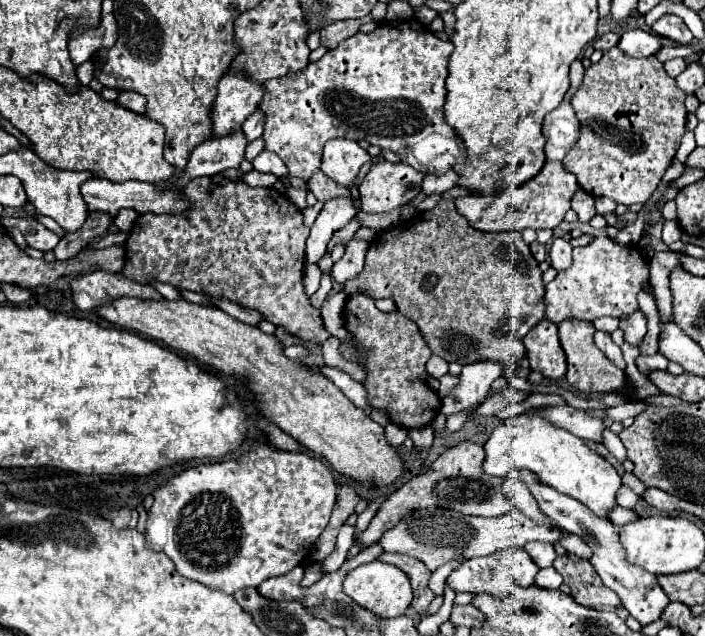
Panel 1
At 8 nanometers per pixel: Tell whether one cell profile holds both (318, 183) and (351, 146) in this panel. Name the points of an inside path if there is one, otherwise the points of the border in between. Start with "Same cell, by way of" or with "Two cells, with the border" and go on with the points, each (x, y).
Two cells, with the border (320, 169), (329, 178), (332, 178), (333, 180), (335, 180), (335, 182), (338, 182), (340, 185), (346, 186), (350, 191)

